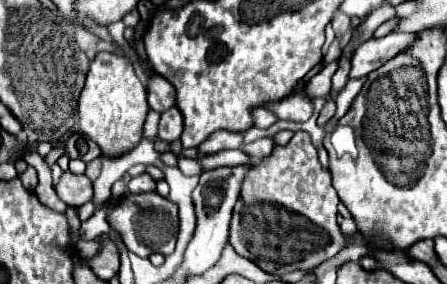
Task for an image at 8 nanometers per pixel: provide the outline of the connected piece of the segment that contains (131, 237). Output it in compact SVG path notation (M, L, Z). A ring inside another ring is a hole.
M157 192L147 194L127 194L125 202L121 202L117 208L113 208L107 216L111 228L121 232L123 242L127 250L135 252L141 258L149 258L153 252L165 254L175 250L177 234L179 234L179 216L177 206L169 198L159 196Z

